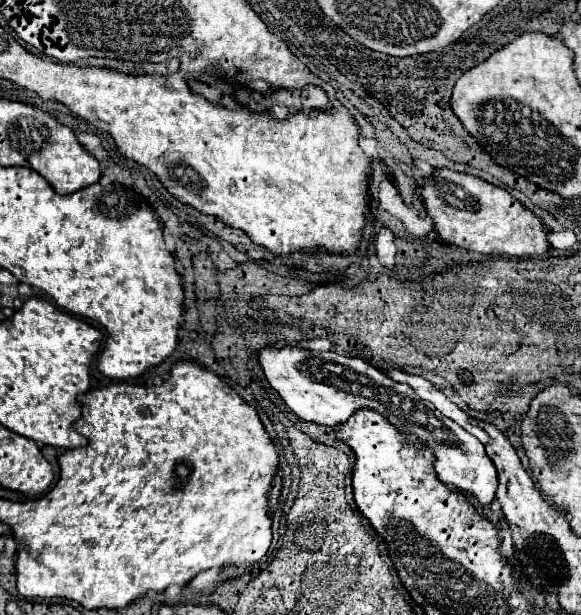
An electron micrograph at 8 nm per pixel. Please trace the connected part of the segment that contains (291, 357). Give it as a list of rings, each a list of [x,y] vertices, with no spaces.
[[[267,346],[259,350],[259,364],[263,368],[265,380],[269,382],[269,386],[283,398],[283,402],[303,420],[307,422],[315,422],[315,424],[325,424],[325,426],[337,426],[341,422],[345,422],[357,408],[371,408],[377,410],[379,414],[383,414],[397,430],[405,432],[405,434],[415,434],[419,438],[419,442],[423,446],[429,446],[437,458],[435,462],[435,472],[439,476],[441,482],[451,484],[453,488],[459,490],[467,490],[471,492],[483,506],[491,504],[495,498],[495,490],[497,490],[497,470],[493,466],[493,462],[489,460],[489,456],[485,454],[483,444],[473,438],[465,428],[457,426],[453,420],[449,420],[447,416],[443,416],[429,400],[417,398],[417,394],[413,392],[413,388],[409,384],[397,384],[391,378],[387,378],[385,374],[381,374],[381,370],[377,370],[375,366],[371,366],[369,362],[361,360],[361,358],[349,358],[337,352],[313,352],[313,350],[301,350],[297,346],[283,346],[283,348],[275,348],[275,346]]]

